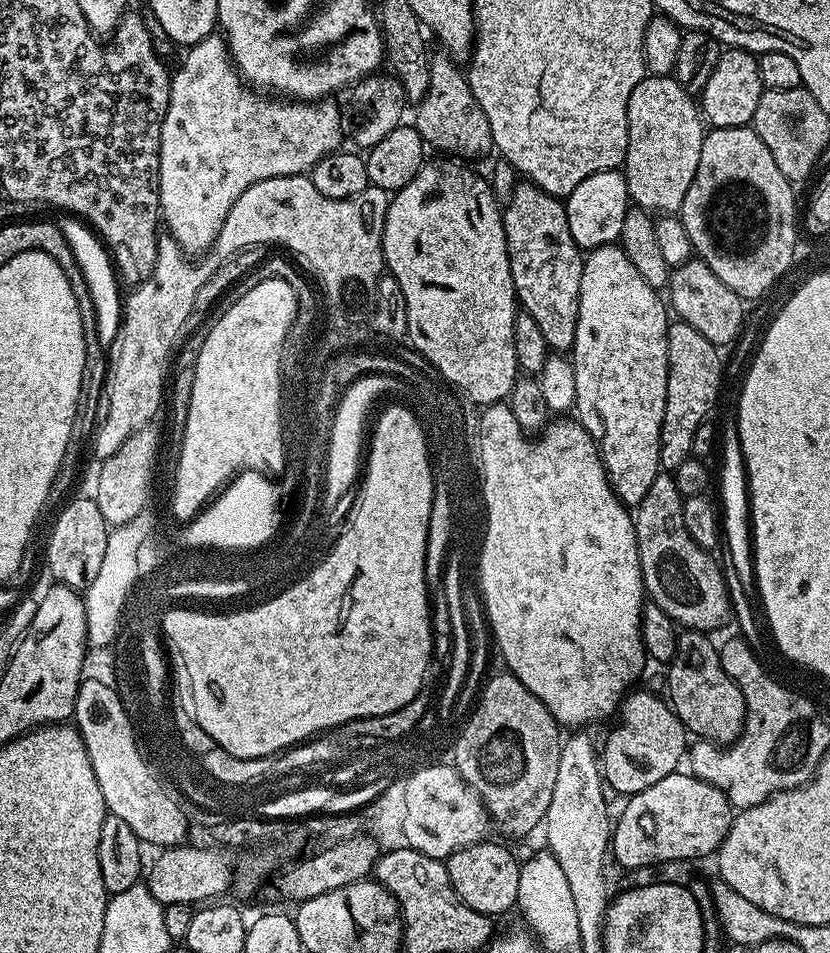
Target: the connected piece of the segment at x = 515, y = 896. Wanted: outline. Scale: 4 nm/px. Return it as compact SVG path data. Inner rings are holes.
M485 838L479 844L471 844L460 848L447 857L446 863L452 885L461 900L475 910L483 912L489 918L496 918L499 912L504 912L515 900L521 899L520 865L521 861L504 844L491 844L491 839Z

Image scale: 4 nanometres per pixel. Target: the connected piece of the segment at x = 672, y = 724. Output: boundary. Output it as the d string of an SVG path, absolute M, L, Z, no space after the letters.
M652 692L627 693L619 709L620 725L602 744L602 771L607 787L613 793L621 792L629 798L637 792L646 790L671 772L681 767L680 759L685 759L690 748L688 732L680 721L680 716L664 700L659 700Z

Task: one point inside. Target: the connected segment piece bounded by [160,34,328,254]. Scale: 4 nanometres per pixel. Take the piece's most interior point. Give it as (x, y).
(218, 139)

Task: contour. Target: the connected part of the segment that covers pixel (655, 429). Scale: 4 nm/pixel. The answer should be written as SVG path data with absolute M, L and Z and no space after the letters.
M619 243L615 244L604 244L600 248L593 248L587 253L586 259L584 261L584 277L582 278L582 286L580 287L580 317L576 323L576 343L574 345L574 352L577 352L580 355L580 360L578 359L579 367L582 369L584 367L584 372L588 375L588 380L592 383L592 392L596 395L596 412L600 415L600 424L604 427L604 444L602 440L602 459L604 462L604 467L608 469L609 479L612 481L612 485L615 488L617 495L621 500L624 501L625 505L628 506L639 506L642 501L646 498L650 489L652 489L652 484L656 480L657 476L661 475L662 465L660 462L660 444L663 443L663 426L664 426L664 415L666 414L666 404L668 398L668 326L670 323L670 317L668 317L668 312L670 316L670 308L667 303L664 304L660 301L661 294L655 287L652 287L648 284L647 278L639 272L638 268L635 266L635 263L630 259L627 253L624 251L623 247Z

